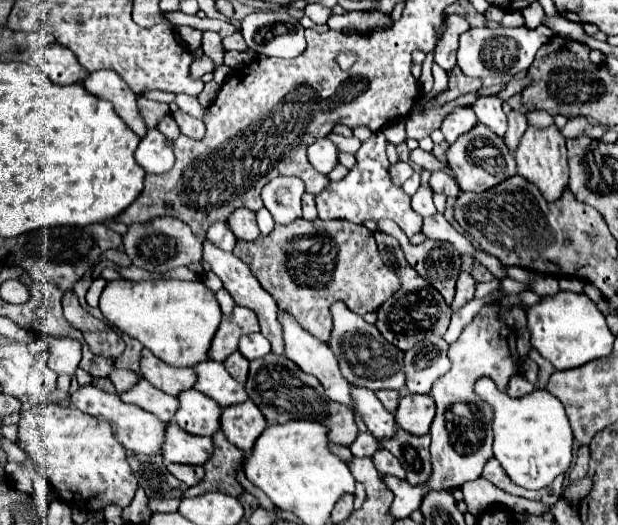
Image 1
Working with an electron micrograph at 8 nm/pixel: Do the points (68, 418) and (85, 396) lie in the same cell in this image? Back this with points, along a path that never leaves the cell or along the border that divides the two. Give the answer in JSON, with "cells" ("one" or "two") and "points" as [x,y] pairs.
{"cells":"two","points":[[72,406],[80,409],[83,413],[88,413],[93,417],[97,417],[97,419],[106,421],[113,428],[114,436],[130,454]]}

